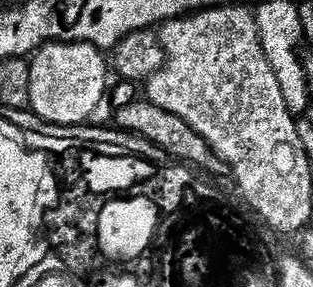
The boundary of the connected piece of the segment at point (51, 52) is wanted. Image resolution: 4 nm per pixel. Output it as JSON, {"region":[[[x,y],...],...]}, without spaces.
{"region":[[[48,42],[30,59],[30,112],[52,127],[82,126],[95,114],[107,90],[109,62],[104,51],[88,42]]]}

